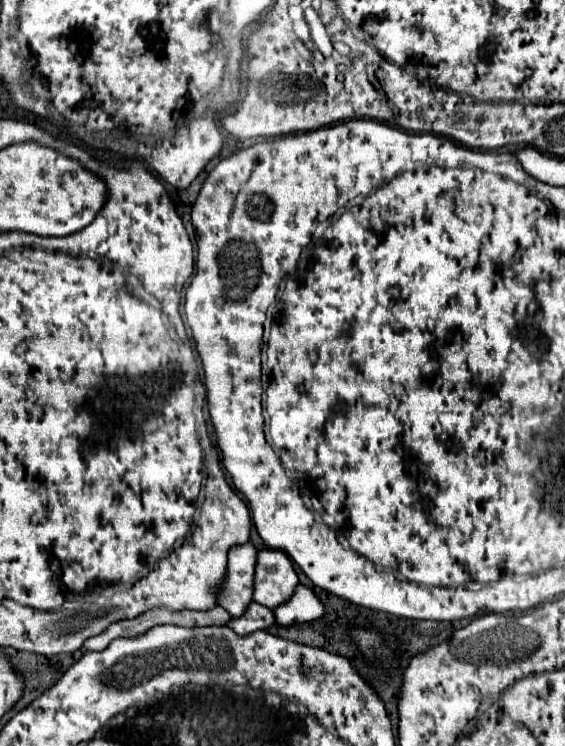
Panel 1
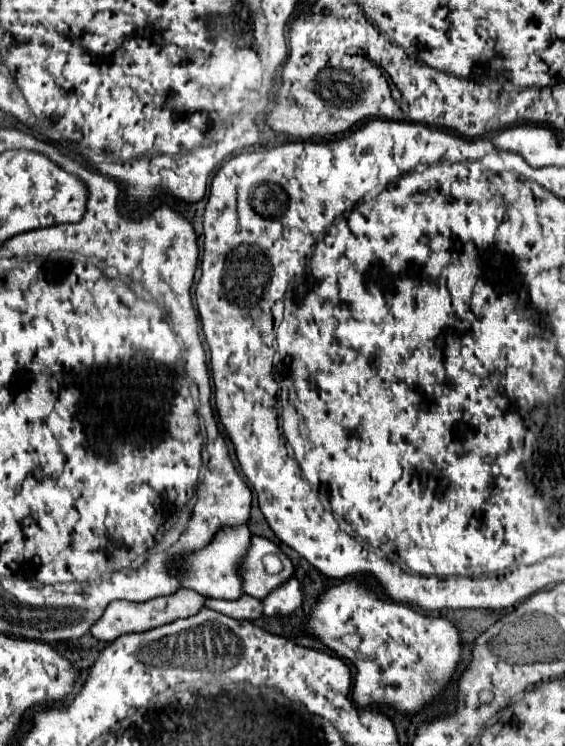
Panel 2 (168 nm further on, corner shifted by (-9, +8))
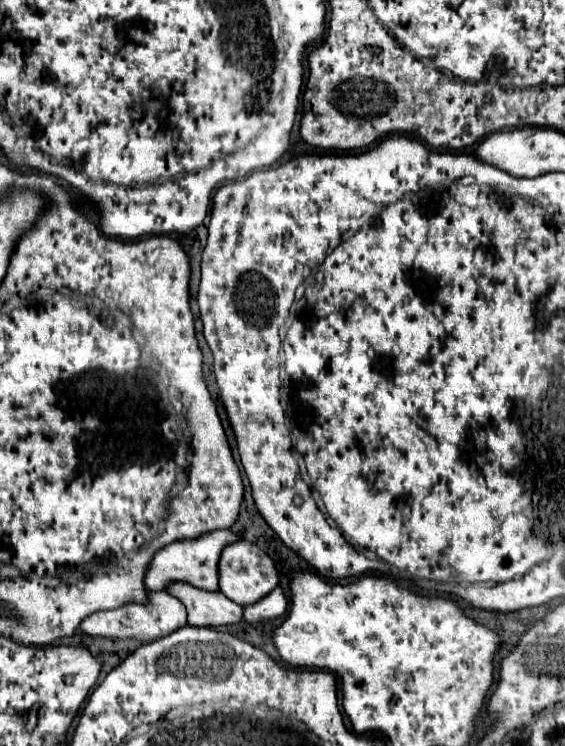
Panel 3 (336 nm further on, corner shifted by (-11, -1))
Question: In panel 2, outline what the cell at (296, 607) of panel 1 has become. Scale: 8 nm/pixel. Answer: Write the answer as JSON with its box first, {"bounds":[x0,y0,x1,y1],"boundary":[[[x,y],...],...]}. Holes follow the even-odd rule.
{"bounds":[264,578,304,616],"boundary":[[[290,578],[264,600],[264,616],[288,616],[304,604],[304,592],[298,578]]]}

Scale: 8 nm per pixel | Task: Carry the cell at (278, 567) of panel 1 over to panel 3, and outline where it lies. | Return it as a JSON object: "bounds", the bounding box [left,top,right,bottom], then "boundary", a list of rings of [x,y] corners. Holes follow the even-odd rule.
{"bounds":[218,541,278,605],"boundary":[[[236,541],[222,549],[218,565],[218,587],[230,601],[238,605],[252,603],[268,595],[268,591],[272,591],[276,585],[278,585],[278,573],[274,561],[266,553],[262,553],[256,545],[248,541]]]}

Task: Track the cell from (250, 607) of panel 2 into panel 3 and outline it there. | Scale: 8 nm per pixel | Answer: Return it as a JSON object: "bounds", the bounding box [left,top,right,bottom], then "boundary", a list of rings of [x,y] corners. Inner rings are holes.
{"bounds":[166,583,242,627],"boundary":[[[170,583],[166,591],[186,607],[188,625],[216,627],[242,621],[242,607],[220,591],[204,591],[188,583]]]}

